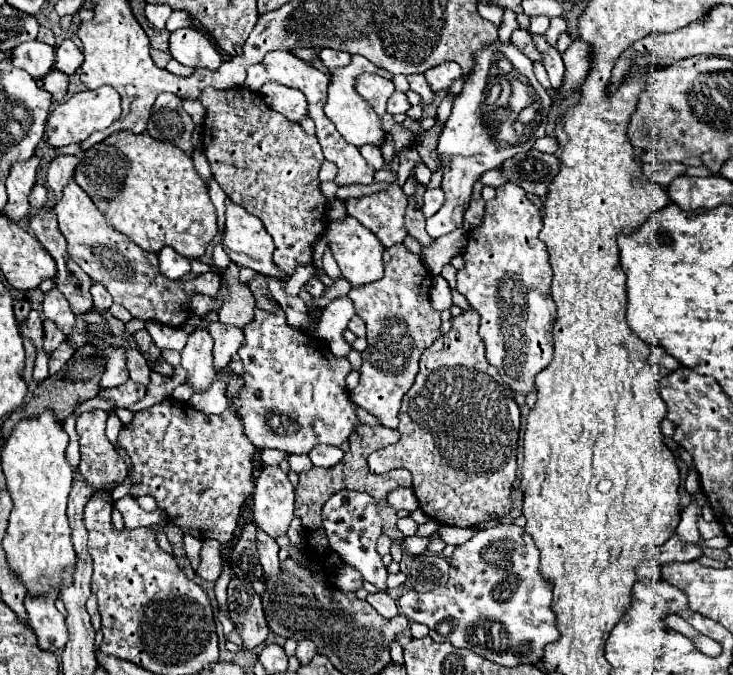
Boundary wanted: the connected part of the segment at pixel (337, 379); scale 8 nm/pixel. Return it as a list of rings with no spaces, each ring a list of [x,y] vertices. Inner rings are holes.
[[[256,307],[254,321],[244,327],[244,335],[246,341],[238,353],[246,367],[246,373],[242,375],[246,387],[242,389],[236,407],[242,415],[246,437],[254,443],[254,447],[270,447],[286,453],[310,453],[316,445],[340,447],[346,443],[362,423],[356,415],[358,407],[352,403],[346,387],[346,375],[352,371],[350,361],[346,357],[336,357],[328,345],[322,345],[322,339],[290,327],[282,307],[274,307],[270,313]]]

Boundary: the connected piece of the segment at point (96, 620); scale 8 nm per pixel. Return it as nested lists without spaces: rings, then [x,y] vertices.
[[[92,593],[92,595],[88,597],[88,601],[86,601],[86,611],[90,613],[92,625],[94,625],[94,629],[98,631],[98,629],[100,629],[100,613],[98,613],[98,599],[96,599],[94,593]]]

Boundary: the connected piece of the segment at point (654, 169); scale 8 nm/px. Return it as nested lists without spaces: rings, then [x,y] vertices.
[[[646,163],[644,165],[644,175],[662,187],[668,187],[670,181],[674,181],[684,173],[686,173],[686,165],[682,163]]]

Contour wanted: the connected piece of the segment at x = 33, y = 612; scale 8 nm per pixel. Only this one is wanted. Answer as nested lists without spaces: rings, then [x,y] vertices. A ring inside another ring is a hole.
[[[26,595],[24,603],[28,621],[38,637],[38,645],[52,653],[62,651],[68,643],[68,629],[66,619],[54,607],[54,599],[30,599],[30,595]]]

